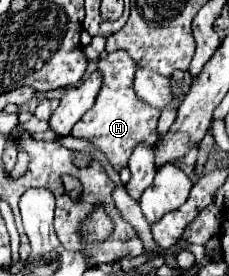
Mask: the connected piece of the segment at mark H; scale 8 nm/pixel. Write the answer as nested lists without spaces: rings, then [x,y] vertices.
[[[126,50],[110,52],[104,60],[98,60],[98,70],[104,76],[104,86],[96,98],[92,110],[88,110],[72,128],[72,136],[82,136],[92,140],[110,160],[110,164],[120,170],[128,164],[128,154],[132,154],[136,142],[156,142],[156,124],[160,118],[158,110],[142,110],[144,102],[138,100],[134,92],[134,72],[136,64]]]

